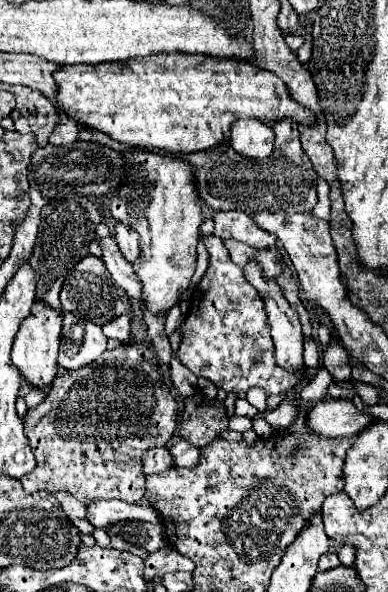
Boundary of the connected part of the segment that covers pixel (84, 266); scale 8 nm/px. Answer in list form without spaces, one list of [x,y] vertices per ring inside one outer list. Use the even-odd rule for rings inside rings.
[[[88,255],[84,257],[74,271],[66,277],[62,291],[60,291],[60,301],[62,301],[62,309],[70,311],[74,315],[80,315],[80,319],[88,319],[96,325],[106,325],[112,319],[116,319],[122,313],[130,313],[130,303],[126,293],[114,285],[110,273],[106,271],[104,263],[100,257]]]

